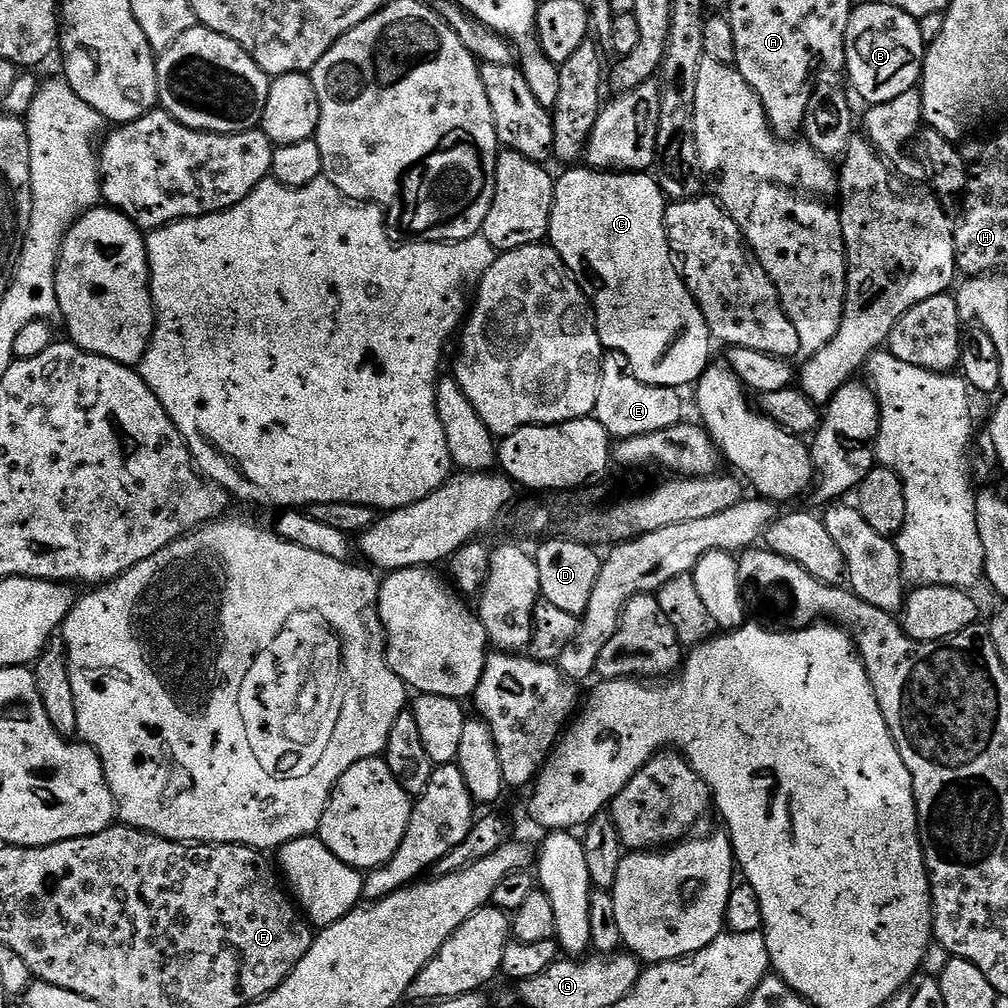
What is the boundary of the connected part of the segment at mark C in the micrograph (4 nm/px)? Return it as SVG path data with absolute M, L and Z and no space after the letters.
M572 166L565 172L568 173L561 180L559 177L555 181L556 189L554 190L554 202L552 203L552 217L548 227L548 240L550 241L550 247L560 255L562 262L567 266L569 272L576 277L580 289L588 297L592 310L596 313L596 329L600 335L600 343L609 353L619 354L623 357L628 371L638 378L638 382L677 390L684 390L687 384L688 387L695 385L696 381L700 379L700 375L710 367L710 361L713 359L711 356L714 341L712 331L708 329L706 318L700 307L696 305L696 299L692 297L690 290L684 285L683 275L673 257L672 247L666 234L666 197L664 191L660 188L660 183L656 181L655 175L648 172L597 170L587 166Z

